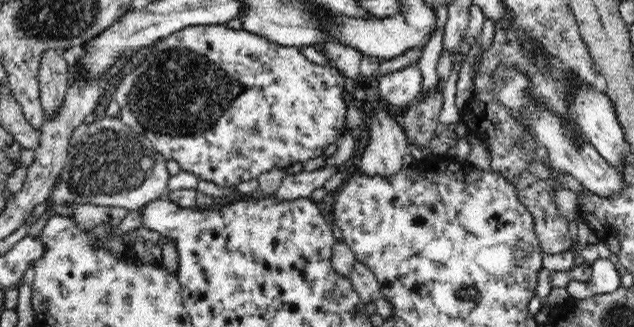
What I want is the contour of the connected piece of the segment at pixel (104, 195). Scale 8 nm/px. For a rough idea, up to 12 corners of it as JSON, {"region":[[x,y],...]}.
{"region":[[120,117],[88,124],[48,200],[139,210],[165,157]]}

